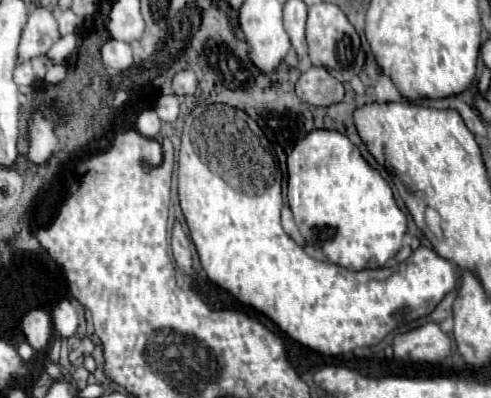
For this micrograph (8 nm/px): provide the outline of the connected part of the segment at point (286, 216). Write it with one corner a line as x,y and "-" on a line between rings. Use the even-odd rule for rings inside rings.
283,205
283,211
281,211
281,225
283,225
285,233
287,233
293,241
297,241
301,247
305,245
305,239
303,239
303,235
299,233
299,229
297,229
297,225
295,225
295,221
293,221
293,213
291,213
291,209
289,209
287,205

